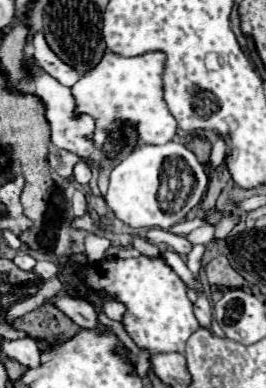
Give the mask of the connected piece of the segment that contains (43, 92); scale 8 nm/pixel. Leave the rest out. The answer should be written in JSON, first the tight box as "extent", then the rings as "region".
{"extent":[28,67,94,159],"region":[[[28,67],[28,71],[32,73],[32,79],[36,83],[36,95],[44,101],[46,105],[46,119],[50,123],[52,129],[52,143],[58,149],[66,149],[70,153],[76,153],[82,159],[90,159],[94,153],[94,119],[92,117],[74,117],[74,95],[70,91],[70,87],[60,85],[54,77],[50,77],[48,73],[40,73],[38,67]]]}

